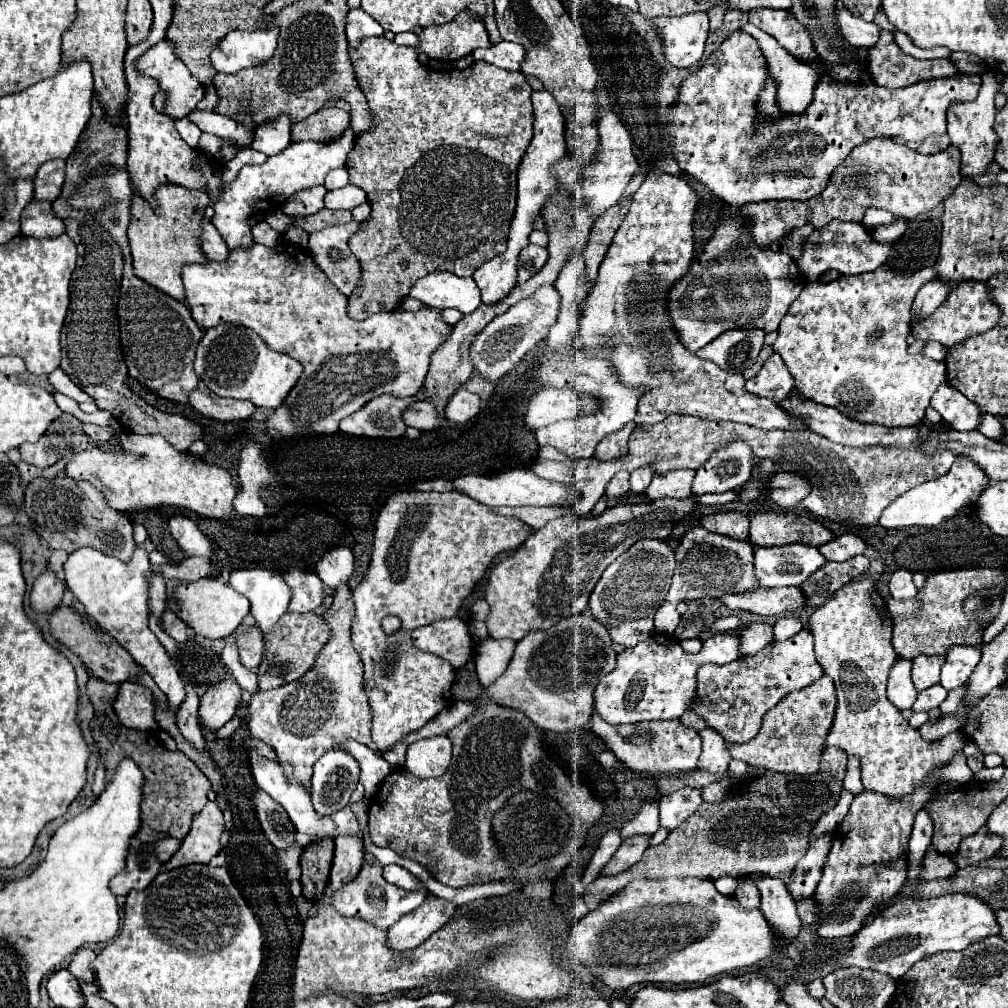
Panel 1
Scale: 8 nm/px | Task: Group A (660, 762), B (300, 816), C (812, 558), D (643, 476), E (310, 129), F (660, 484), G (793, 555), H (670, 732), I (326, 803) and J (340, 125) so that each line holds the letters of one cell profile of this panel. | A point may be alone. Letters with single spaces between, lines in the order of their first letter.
A H
B
C G
D
E J
F
I

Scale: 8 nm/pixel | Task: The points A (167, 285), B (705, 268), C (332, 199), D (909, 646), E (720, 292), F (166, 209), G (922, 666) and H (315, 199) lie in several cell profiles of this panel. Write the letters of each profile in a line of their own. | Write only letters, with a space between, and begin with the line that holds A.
A F
B E
C
D
G
H

